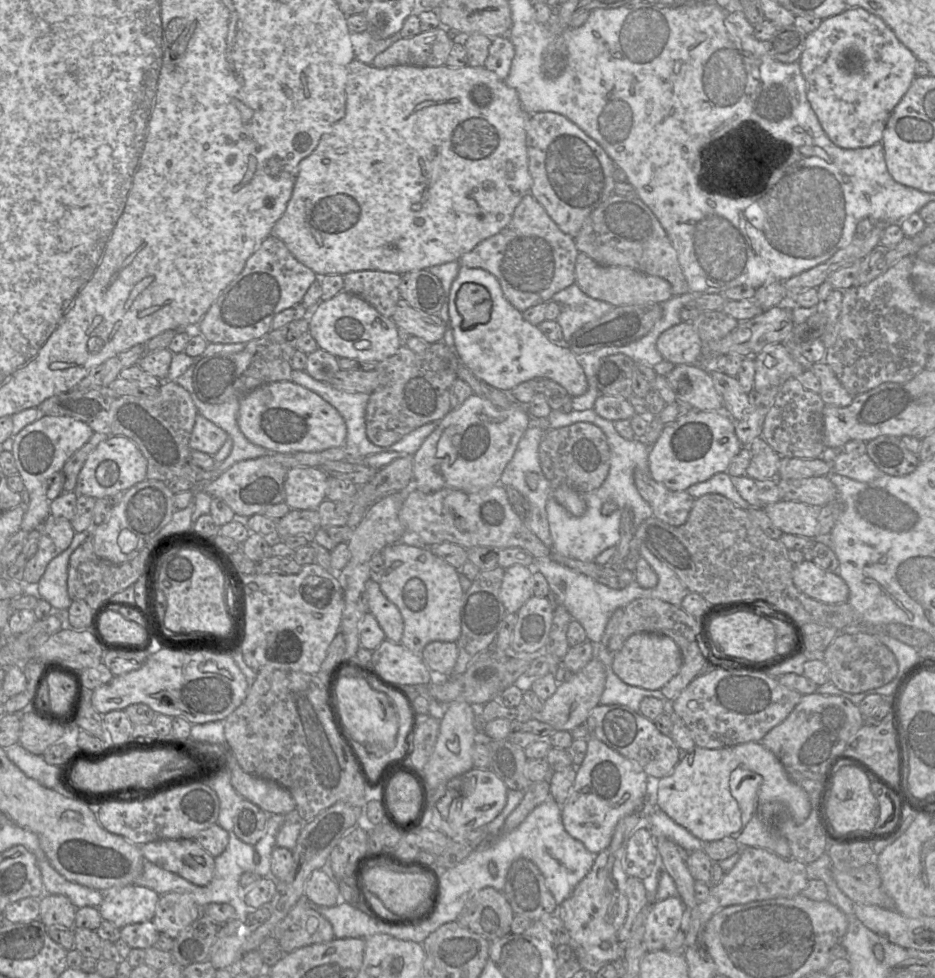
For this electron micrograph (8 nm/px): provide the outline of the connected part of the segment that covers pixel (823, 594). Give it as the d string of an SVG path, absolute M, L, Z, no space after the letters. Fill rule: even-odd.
M812 561L794 564L793 582L797 589L808 597L826 604L841 604L848 601L849 587L837 572L829 572Z

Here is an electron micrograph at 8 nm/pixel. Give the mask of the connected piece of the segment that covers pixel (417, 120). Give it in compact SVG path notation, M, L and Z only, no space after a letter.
M353 59L347 67L345 115L322 136L312 154L301 162L291 198L270 235L280 239L299 262L318 276L344 276L363 270L390 272L402 276L411 271L458 260L480 242L505 228L520 201L531 189L526 146L529 116L521 105L517 91L484 66L375 68L372 64Z

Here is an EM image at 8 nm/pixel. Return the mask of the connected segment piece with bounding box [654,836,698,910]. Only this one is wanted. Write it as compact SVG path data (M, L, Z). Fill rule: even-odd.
M664 836L654 837L654 842L661 868L672 877L683 903L689 910L693 909L698 901L694 894L695 879L687 866L689 852Z

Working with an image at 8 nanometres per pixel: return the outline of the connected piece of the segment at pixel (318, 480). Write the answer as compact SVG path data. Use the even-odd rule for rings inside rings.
M321 468L289 469L284 483L284 502L292 510L316 510L326 499L328 475Z

